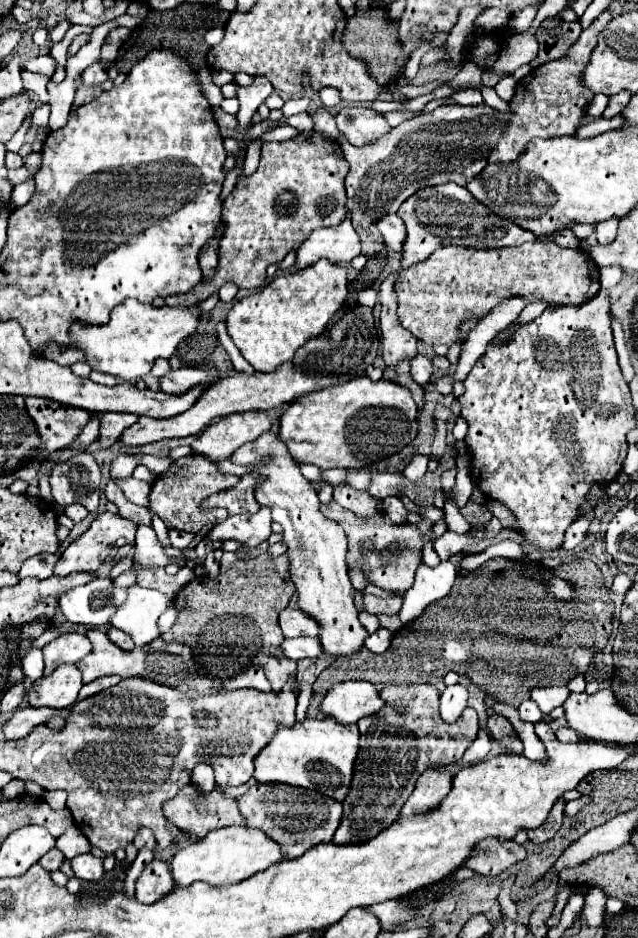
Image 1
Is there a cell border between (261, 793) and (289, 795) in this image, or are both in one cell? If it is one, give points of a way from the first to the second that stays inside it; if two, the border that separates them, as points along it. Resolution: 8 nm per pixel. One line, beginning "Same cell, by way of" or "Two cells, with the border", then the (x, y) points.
Same cell, by way of (275, 792)

